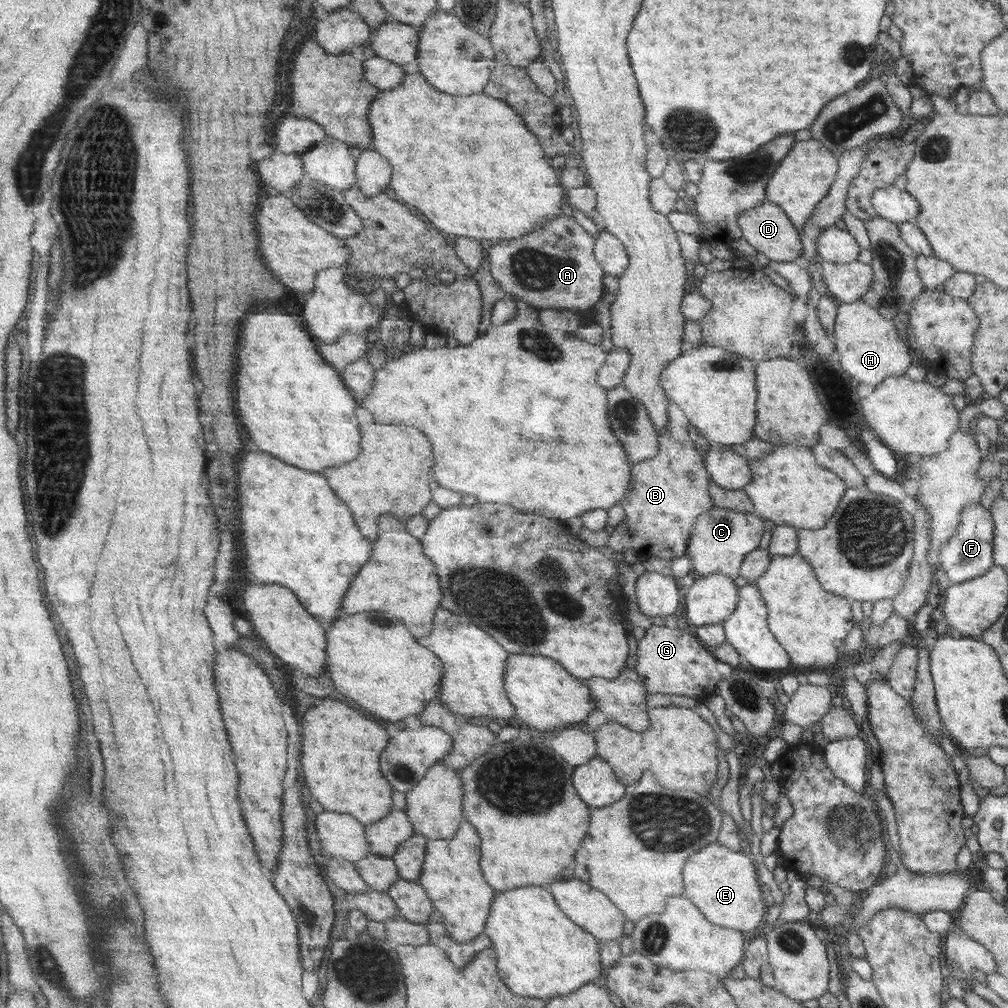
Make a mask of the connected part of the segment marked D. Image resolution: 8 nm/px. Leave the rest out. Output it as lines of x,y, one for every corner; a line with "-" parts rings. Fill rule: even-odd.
764,201
755,208
744,210
738,215
737,223
741,228
741,236
744,236
750,246
754,246
770,261
797,262
803,254
803,244
799,232
794,228
786,213
772,202

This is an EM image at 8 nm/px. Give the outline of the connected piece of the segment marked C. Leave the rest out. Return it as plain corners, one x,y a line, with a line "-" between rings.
712,508
699,518
691,539
688,557
693,570
701,576
724,574
730,579
740,577
740,566
746,554
757,550
764,532
764,518
756,513
736,512
728,508

